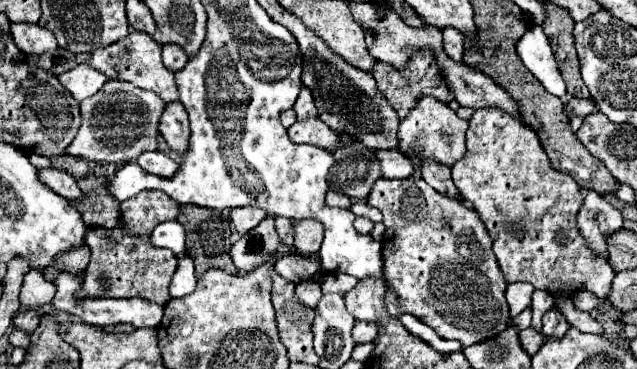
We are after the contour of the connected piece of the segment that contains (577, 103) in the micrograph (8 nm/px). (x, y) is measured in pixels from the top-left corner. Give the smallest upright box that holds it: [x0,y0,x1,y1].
[564,97,596,117]

